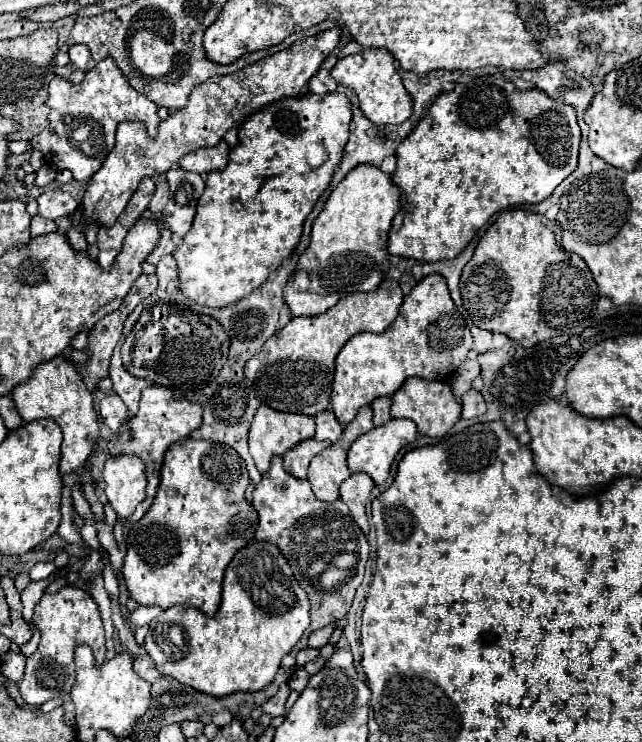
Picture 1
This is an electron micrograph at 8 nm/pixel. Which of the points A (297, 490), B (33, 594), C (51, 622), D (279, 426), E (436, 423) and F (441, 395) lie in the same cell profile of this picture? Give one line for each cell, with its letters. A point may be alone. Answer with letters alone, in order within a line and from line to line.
A
B
C
D
E F

